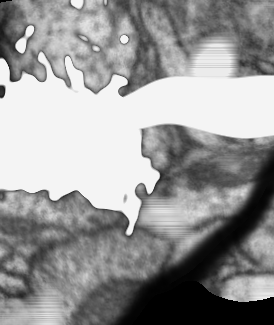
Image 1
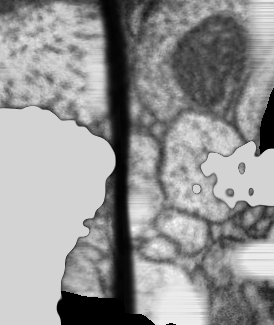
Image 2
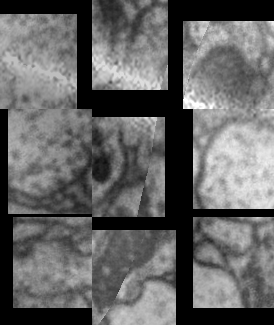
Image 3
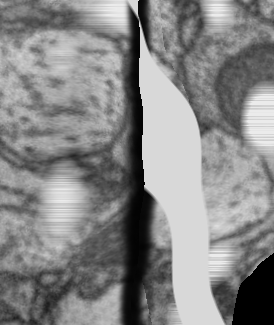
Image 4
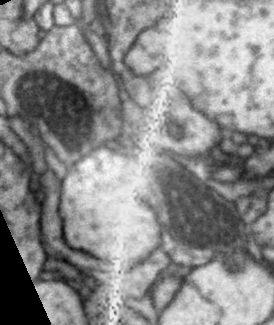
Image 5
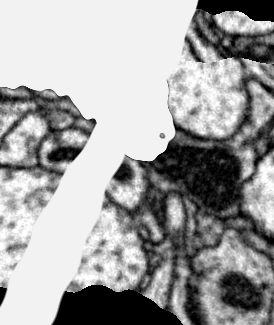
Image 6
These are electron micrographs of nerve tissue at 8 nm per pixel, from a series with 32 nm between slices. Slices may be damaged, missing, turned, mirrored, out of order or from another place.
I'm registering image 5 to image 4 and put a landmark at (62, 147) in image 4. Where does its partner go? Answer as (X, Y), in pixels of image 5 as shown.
(253, 124)

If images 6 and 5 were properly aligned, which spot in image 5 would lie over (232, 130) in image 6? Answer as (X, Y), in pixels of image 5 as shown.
(153, 243)

